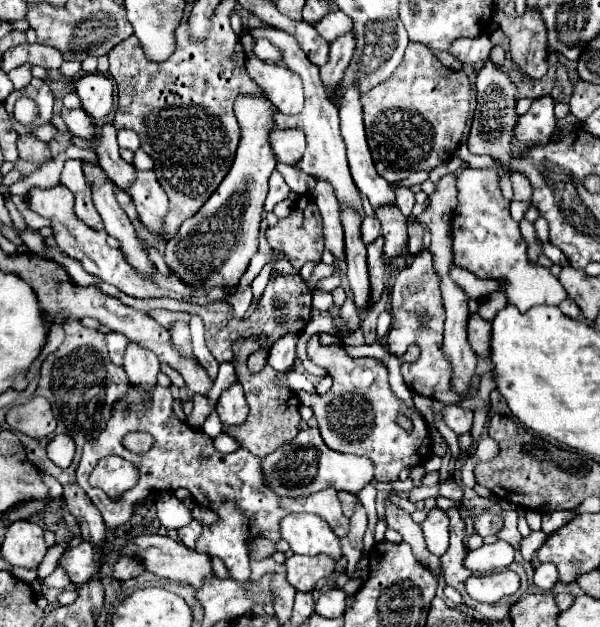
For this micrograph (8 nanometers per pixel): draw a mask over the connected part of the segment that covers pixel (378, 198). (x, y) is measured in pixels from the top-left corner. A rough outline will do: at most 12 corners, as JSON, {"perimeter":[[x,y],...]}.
{"perimeter":[[358,86],[340,98],[340,132],[358,190],[372,206],[394,204],[366,142]]}

